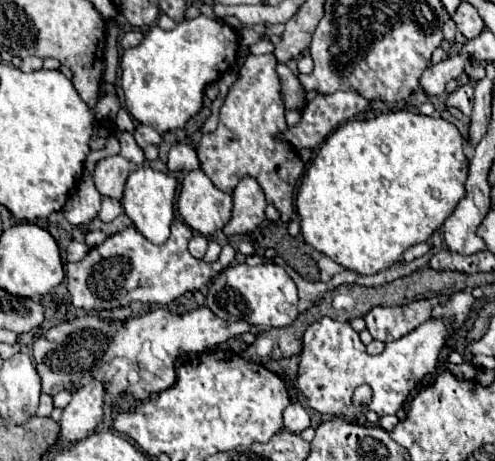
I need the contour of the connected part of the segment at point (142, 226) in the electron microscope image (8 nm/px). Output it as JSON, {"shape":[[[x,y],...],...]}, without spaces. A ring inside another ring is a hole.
{"shape":[[[140,167],[128,175],[122,207],[124,213],[132,219],[134,227],[152,243],[164,243],[170,237],[170,223],[174,219],[174,197],[176,197],[176,179],[168,173],[156,171],[152,167]]]}

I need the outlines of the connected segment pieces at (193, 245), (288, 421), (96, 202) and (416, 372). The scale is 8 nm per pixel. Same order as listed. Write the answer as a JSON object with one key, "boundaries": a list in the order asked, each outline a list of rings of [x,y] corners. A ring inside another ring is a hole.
{"boundaries":[[[[194,235],[192,241],[190,241],[190,245],[188,245],[190,255],[196,257],[196,259],[202,259],[204,253],[206,253],[206,249],[208,249],[208,239],[202,237],[202,235]]],[[[292,401],[284,411],[284,427],[292,433],[302,433],[306,427],[310,427],[310,415],[302,407],[302,403]]],[[[84,175],[78,183],[76,193],[66,201],[64,215],[72,225],[86,225],[98,215],[100,209],[100,193],[94,189],[94,181],[90,175]]],[[[328,317],[312,323],[302,341],[302,361],[298,369],[298,387],[306,395],[312,409],[324,415],[344,415],[354,421],[356,411],[376,411],[378,415],[396,413],[410,391],[420,383],[426,373],[432,373],[438,361],[438,353],[452,331],[452,321],[448,317],[432,317],[414,329],[410,335],[404,335],[398,341],[386,343],[380,355],[368,355],[358,333],[350,323],[340,323]],[[360,385],[368,385],[374,395],[370,405],[354,405],[352,395]]]]}

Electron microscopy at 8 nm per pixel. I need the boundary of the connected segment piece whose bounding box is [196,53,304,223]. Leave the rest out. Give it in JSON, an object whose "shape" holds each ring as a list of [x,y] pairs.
{"shape":[[[250,53],[238,73],[238,79],[226,93],[216,131],[204,135],[196,147],[200,169],[218,189],[226,193],[232,193],[238,181],[246,175],[258,179],[266,193],[266,201],[274,205],[280,211],[280,219],[288,223],[294,213],[294,189],[298,177],[304,171],[304,163],[298,159],[294,147],[288,141],[276,137],[286,129],[288,125],[284,119],[284,101],[276,75],[276,59],[272,53]]]}

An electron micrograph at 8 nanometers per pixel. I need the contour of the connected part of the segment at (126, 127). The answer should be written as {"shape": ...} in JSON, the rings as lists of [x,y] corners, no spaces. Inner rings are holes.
{"shape":[[[121,108],[116,116],[116,126],[121,131],[133,131],[135,129],[135,125],[131,115],[124,108]]]}

